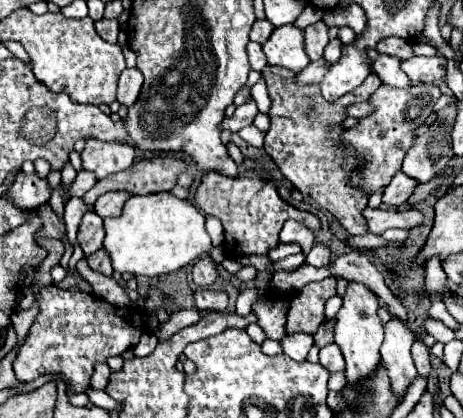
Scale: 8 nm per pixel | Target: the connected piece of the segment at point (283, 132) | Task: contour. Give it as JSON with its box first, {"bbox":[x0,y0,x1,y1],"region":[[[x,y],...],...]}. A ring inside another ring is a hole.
{"bbox":[262,65,382,235],"region":[[[266,65],[262,69],[262,77],[272,99],[268,111],[270,129],[264,137],[264,151],[272,157],[294,189],[312,197],[320,209],[332,213],[350,235],[366,233],[362,209],[368,205],[370,195],[364,193],[364,189],[356,189],[356,185],[348,185],[348,169],[352,169],[356,163],[352,161],[350,153],[344,153],[348,145],[340,141],[340,133],[344,131],[340,123],[348,117],[346,107],[356,101],[370,99],[382,81],[376,75],[368,75],[360,87],[346,93],[338,101],[328,103],[324,101],[318,85],[296,85],[296,73],[290,73],[290,69]]]}

